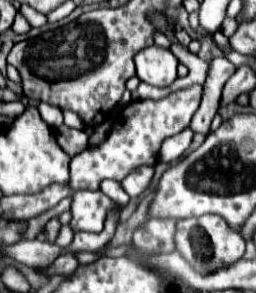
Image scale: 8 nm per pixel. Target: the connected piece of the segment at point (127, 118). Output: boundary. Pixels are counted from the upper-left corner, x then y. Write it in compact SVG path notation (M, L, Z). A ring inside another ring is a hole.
M186 87L180 91L170 93L164 99L152 101L130 101L124 109L120 119L112 125L110 133L94 147L84 149L82 153L74 155L70 161L70 189L100 189L100 183L104 179L122 181L130 171L142 167L142 165L156 165L158 151L164 139L184 131L190 127L190 121L200 105L203 88Z

